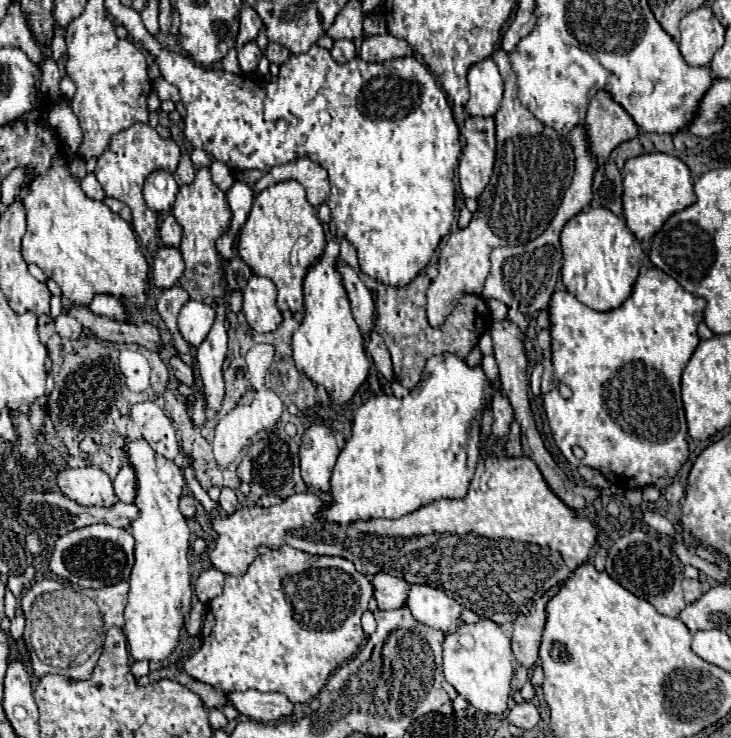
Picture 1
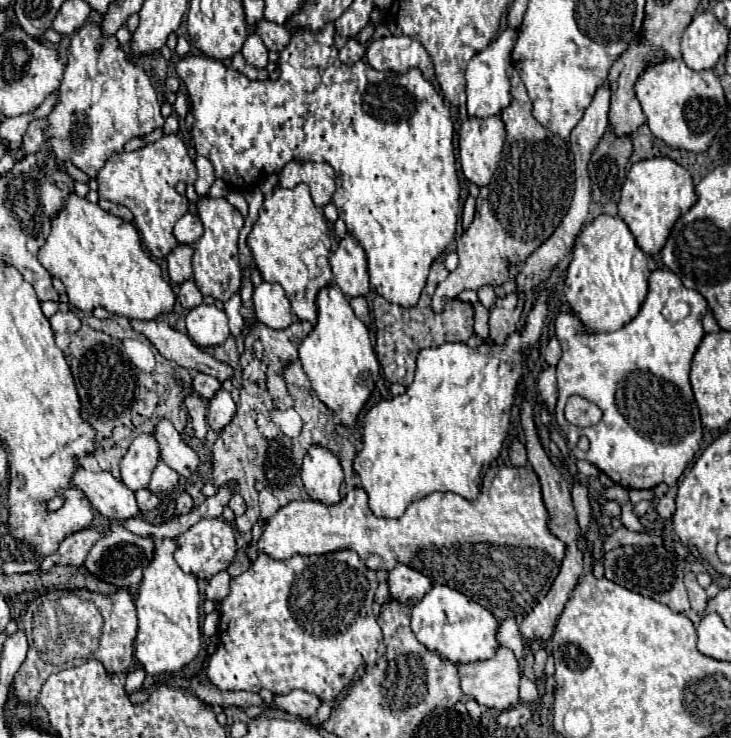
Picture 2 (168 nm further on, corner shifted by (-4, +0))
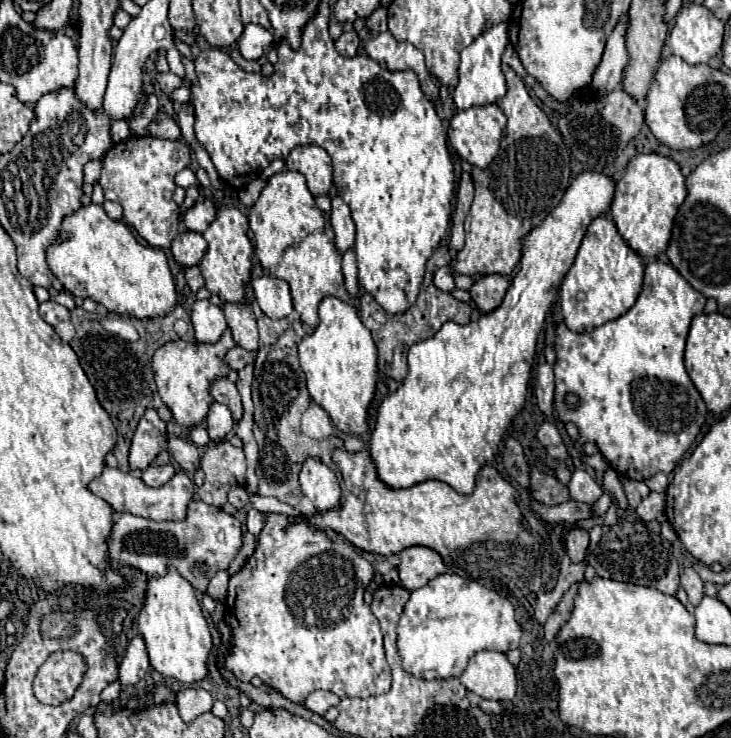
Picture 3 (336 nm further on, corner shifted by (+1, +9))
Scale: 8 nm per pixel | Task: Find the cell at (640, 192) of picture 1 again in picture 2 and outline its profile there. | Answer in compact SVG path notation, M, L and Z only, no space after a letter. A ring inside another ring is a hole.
M652 158L632 164L622 186L618 216L626 222L626 226L636 238L638 248L644 254L658 254L664 248L664 242L668 240L674 222L694 204L696 192L690 172L670 158Z

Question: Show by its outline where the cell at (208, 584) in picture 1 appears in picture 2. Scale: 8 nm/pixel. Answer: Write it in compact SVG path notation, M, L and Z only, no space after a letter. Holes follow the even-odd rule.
M218 572L206 588L206 598L212 602L222 602L230 592L230 574L228 572Z

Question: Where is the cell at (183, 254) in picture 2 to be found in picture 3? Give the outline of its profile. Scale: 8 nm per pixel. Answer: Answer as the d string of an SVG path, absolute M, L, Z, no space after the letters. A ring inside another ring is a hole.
M185 231L185 233L177 235L171 243L171 253L179 267L197 265L203 257L205 249L207 249L207 241L203 241L201 233L193 233L193 231Z

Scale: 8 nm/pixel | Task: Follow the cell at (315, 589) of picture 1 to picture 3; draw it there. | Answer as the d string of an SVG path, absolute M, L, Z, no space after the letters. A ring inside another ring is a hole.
M269 515L265 527L259 533L259 543L255 553L245 561L245 565L241 567L241 571L237 571L235 575L231 575L229 579L229 593L225 599L225 619L231 625L231 641L233 647L229 651L229 657L225 659L225 669L229 673L233 673L239 681L251 681L255 675L269 687L273 687L275 691L279 691L281 695L285 695L287 699L301 703L311 691L315 689L325 689L331 691L335 695L343 697L371 697L371 695L379 695L379 693L387 693L387 689L391 687L391 673L389 673L389 665L385 661L385 649L383 649L383 633L379 627L379 621L375 619L375 615L371 613L369 605L363 601L363 593L367 589L367 585L371 583L375 571L371 567L371 563L359 555L355 551L355 547L343 539L329 539L325 533L313 531L309 525L305 523L291 523L287 515Z

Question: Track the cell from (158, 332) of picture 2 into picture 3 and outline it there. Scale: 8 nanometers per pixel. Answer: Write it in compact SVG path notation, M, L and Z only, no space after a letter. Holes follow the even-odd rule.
M233 347L231 351L227 351L225 355L225 363L229 365L229 369L235 369L235 371L241 371L247 363L253 361L253 353L245 351L243 347Z

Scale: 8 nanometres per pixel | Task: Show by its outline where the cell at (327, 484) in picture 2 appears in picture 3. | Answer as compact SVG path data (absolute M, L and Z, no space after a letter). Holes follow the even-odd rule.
M307 457L303 461L299 473L299 485L303 495L311 499L315 509L327 511L339 505L339 497L341 497L339 481L335 473L317 457Z

